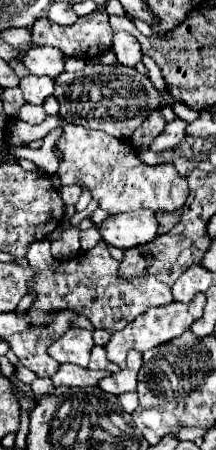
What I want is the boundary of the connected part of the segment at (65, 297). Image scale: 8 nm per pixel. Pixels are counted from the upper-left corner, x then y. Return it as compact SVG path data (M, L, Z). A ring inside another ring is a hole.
M34 241L28 249L28 261L34 267L42 269L42 277L34 281L30 287L32 293L36 293L36 301L30 305L30 321L34 325L44 323L44 315L50 309L74 309L90 319L94 329L106 329L106 331L120 331L130 321L134 321L140 313L144 313L148 307L156 305L168 305L174 301L172 289L158 281L154 275L146 277L134 277L130 281L122 281L116 273L118 261L110 257L108 245L100 241L94 249L76 255L70 261L62 261L62 273L50 273L50 265L56 265L58 261L50 255L50 245L44 241Z

